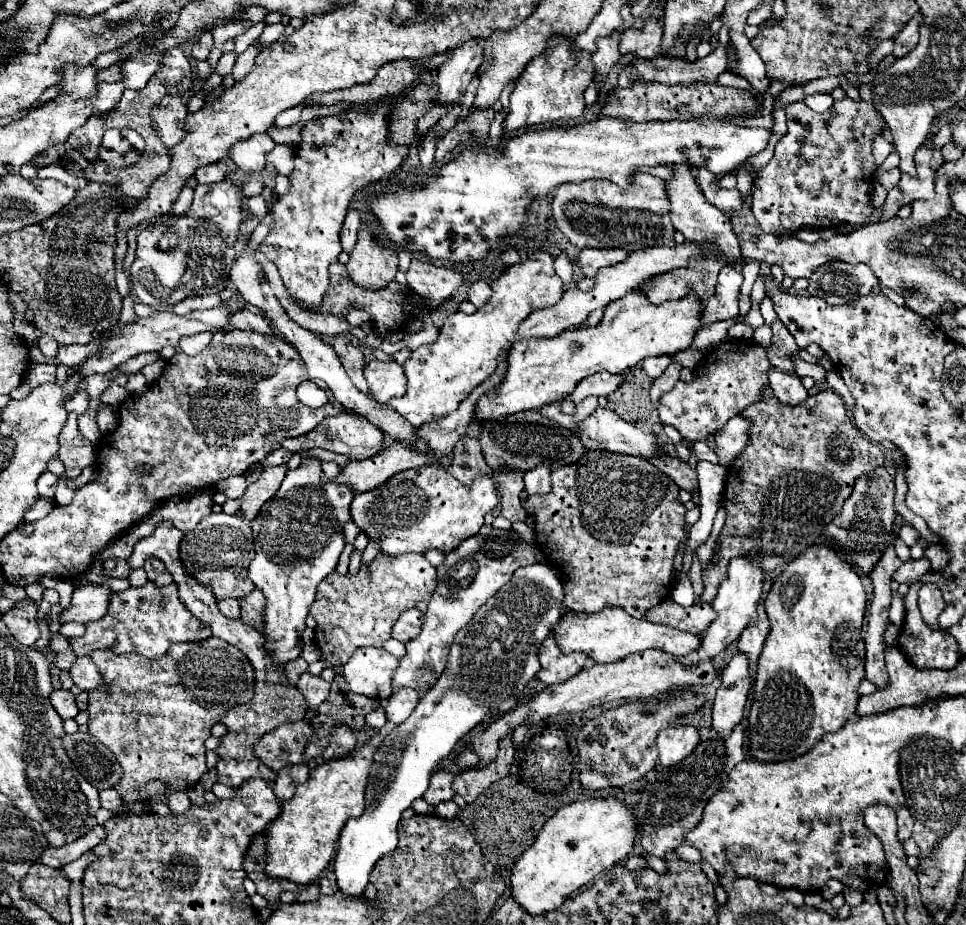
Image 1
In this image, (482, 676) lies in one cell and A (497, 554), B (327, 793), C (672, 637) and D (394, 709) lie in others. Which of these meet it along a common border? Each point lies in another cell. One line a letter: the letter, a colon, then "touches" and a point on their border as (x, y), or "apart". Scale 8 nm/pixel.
A: touches (471, 620)
B: touches (365, 804)
C: touches (558, 623)
D: touches (410, 715)

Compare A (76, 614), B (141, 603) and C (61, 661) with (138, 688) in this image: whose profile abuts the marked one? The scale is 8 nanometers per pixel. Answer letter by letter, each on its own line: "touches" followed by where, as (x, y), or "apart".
A: apart
B: touches (144, 656)
C: apart

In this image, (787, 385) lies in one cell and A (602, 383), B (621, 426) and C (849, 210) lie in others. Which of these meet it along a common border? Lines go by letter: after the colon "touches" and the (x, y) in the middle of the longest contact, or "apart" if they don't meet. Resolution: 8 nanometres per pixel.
A: apart
B: apart
C: apart

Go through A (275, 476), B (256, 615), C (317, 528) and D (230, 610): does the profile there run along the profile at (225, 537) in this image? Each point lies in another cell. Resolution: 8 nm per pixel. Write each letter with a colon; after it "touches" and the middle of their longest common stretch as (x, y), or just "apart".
A: touches (243, 519)
B: touches (247, 594)
C: touches (253, 557)
D: touches (228, 597)

